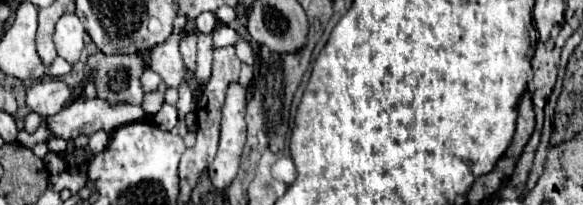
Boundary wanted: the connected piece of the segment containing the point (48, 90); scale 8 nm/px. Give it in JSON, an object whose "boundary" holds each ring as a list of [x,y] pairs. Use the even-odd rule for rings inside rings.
{"boundary":[[[45,80],[29,88],[27,92],[27,106],[43,114],[57,114],[67,102],[71,100],[71,88],[61,80]]]}

